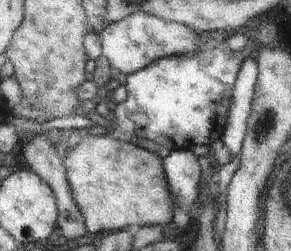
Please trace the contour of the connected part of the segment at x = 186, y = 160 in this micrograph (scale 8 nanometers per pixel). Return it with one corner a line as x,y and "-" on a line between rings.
189,149
171,150
163,158
164,174
167,175
167,185
175,198
176,204
172,207
171,222
176,229
190,230
192,206
199,191
196,182
200,178
200,166
194,158
194,152

